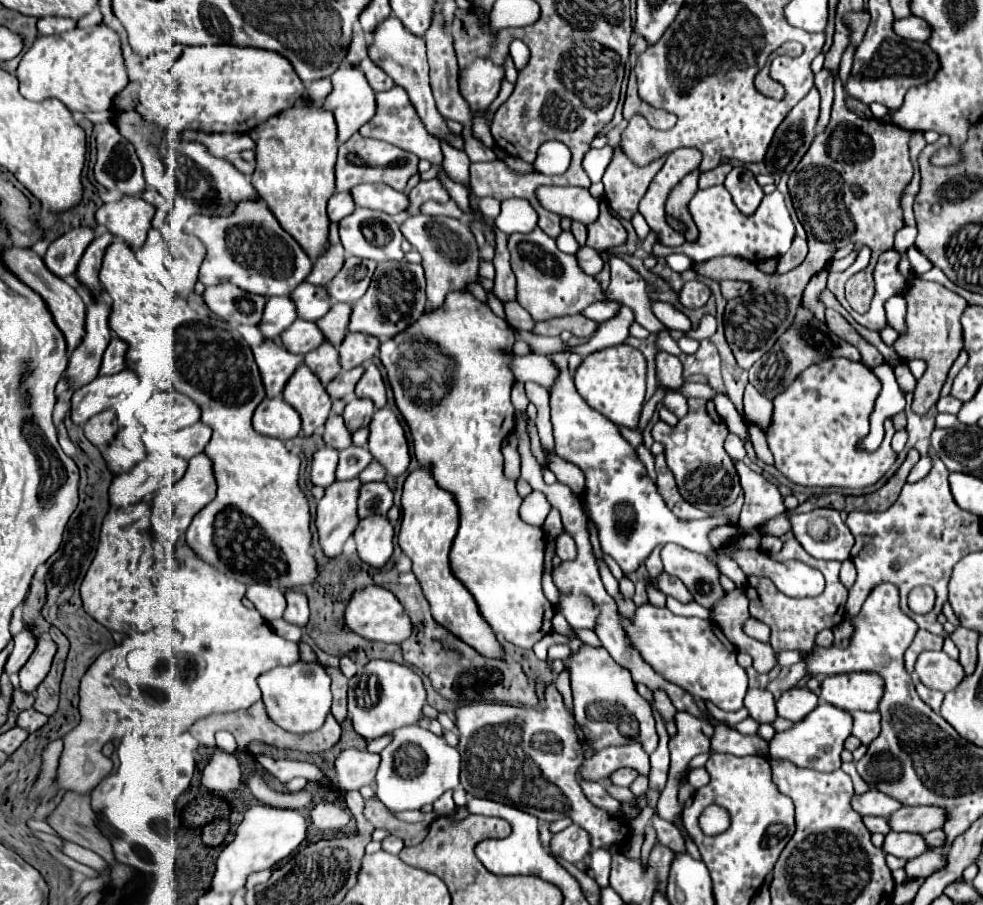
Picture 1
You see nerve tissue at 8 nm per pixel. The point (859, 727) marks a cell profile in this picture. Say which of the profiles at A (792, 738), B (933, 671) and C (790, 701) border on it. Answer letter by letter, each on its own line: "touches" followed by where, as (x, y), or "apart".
A: touches (852, 723)
B: apart
C: apart

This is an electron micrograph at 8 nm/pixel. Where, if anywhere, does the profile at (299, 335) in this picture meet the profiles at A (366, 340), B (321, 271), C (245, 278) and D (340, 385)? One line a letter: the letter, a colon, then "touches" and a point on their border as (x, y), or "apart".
A: apart
B: apart
C: apart
D: apart

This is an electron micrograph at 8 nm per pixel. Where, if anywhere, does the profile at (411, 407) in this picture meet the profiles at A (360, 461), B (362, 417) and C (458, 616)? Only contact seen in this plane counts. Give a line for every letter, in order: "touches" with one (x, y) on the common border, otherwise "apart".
A: apart
B: apart
C: touches (451, 548)

